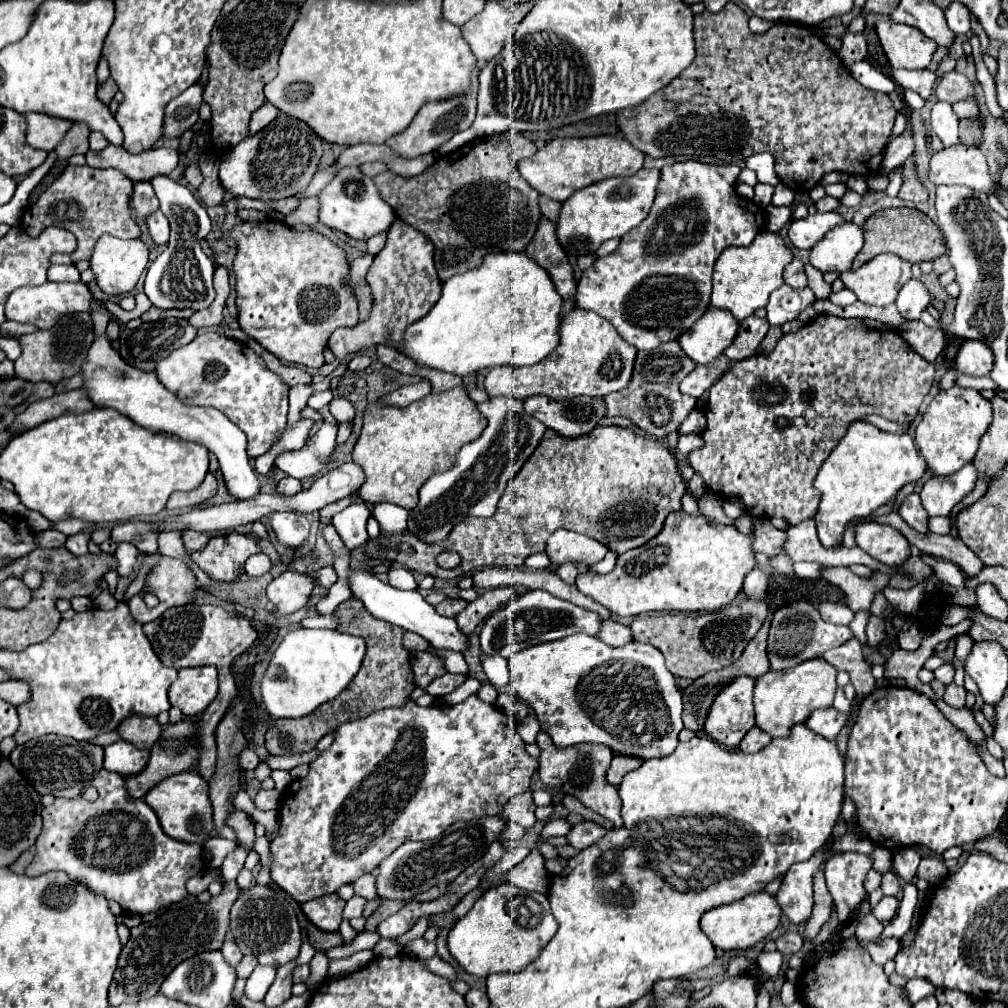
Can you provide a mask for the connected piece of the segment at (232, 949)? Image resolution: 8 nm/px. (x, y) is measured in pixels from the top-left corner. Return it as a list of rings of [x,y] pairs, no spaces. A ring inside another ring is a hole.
[[[232,940],[224,942],[222,954],[224,954],[224,960],[228,960],[228,964],[232,964],[232,968],[236,968],[236,964],[242,960],[242,952],[238,950],[236,942],[232,942]]]

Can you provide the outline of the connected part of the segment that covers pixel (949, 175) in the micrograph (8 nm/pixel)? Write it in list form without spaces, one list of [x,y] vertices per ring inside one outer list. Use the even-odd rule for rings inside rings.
[[[960,144],[934,154],[930,160],[930,180],[936,186],[962,184],[998,198],[1004,194],[1004,188],[992,180],[986,158],[976,146]]]

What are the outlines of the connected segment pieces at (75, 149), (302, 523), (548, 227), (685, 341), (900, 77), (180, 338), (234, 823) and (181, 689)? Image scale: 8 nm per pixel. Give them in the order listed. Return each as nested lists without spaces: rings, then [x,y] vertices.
[[[76,122],[76,124],[70,128],[68,136],[56,146],[54,152],[58,154],[60,160],[68,160],[68,158],[74,156],[74,154],[86,154],[86,152],[90,150],[90,148],[88,148],[88,136],[90,136],[88,124]]]
[[[276,512],[270,516],[270,526],[282,546],[300,548],[308,538],[310,522],[298,512]]]
[[[542,218],[536,236],[530,240],[526,248],[526,254],[546,268],[556,290],[564,300],[576,298],[578,282],[574,278],[574,268],[570,266],[566,252],[560,248],[560,242],[556,240],[554,224],[550,224],[546,218]]]
[[[710,308],[688,332],[680,334],[678,342],[696,364],[708,364],[734,342],[736,334],[738,320],[732,312]]]
[[[892,70],[892,78],[902,88],[914,90],[924,100],[928,100],[934,92],[934,72],[932,70]]]
[[[164,318],[158,322],[144,322],[138,330],[124,330],[120,334],[120,356],[138,370],[154,372],[158,360],[194,338],[196,328],[190,326],[188,320]]]
[[[230,812],[230,816],[226,818],[226,824],[236,832],[236,840],[240,840],[244,846],[252,850],[254,820],[246,812]]]
[[[212,666],[182,668],[178,680],[172,682],[168,698],[170,704],[180,708],[184,716],[200,716],[218,692],[218,672]]]

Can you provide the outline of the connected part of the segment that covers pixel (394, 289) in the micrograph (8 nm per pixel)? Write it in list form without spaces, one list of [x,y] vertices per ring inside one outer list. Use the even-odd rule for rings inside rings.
[[[394,222],[388,232],[384,250],[374,258],[372,266],[368,268],[366,282],[372,292],[370,316],[352,328],[338,328],[328,342],[340,366],[346,362],[348,354],[364,352],[372,346],[390,344],[392,348],[400,351],[400,345],[404,340],[404,328],[408,328],[410,322],[420,320],[424,314],[432,310],[442,290],[442,282],[436,276],[434,268],[432,242],[422,232],[414,230],[410,224]]]

